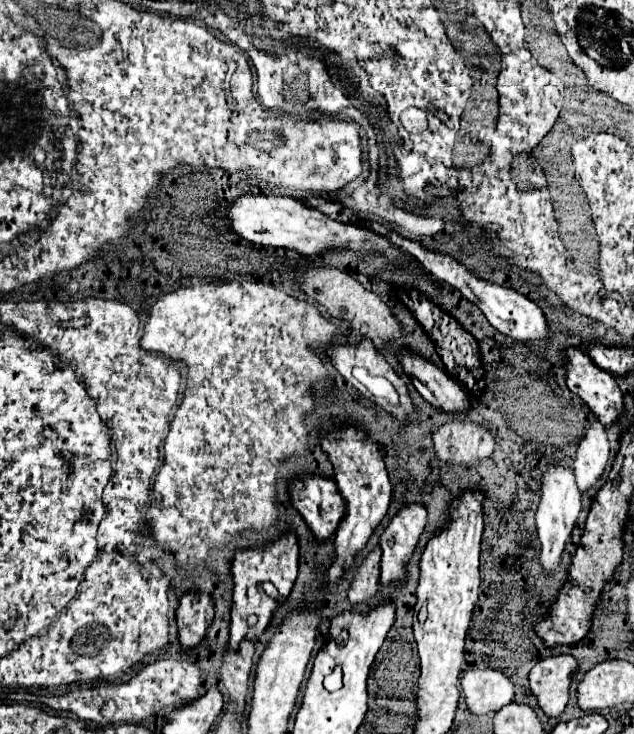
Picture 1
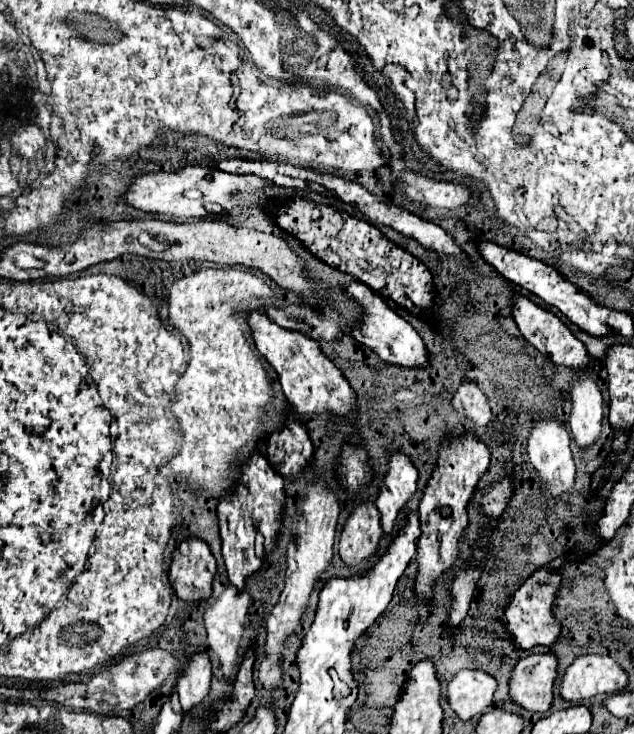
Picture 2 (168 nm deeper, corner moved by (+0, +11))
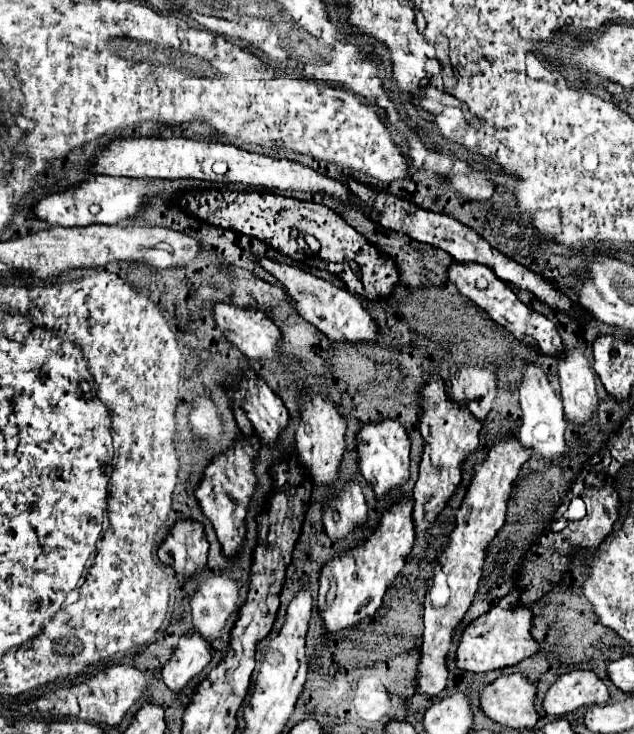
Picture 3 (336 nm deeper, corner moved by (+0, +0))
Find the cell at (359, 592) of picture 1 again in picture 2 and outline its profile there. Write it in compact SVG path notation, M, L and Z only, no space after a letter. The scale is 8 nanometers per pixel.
M371 500L359 502L349 514L341 538L339 538L339 556L345 564L361 564L369 556L373 556L381 530L381 516Z

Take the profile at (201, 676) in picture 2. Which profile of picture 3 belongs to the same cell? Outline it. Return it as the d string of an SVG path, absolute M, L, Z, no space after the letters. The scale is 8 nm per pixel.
M197 633L185 635L169 663L163 667L163 681L173 693L181 693L187 683L211 663L211 651Z

